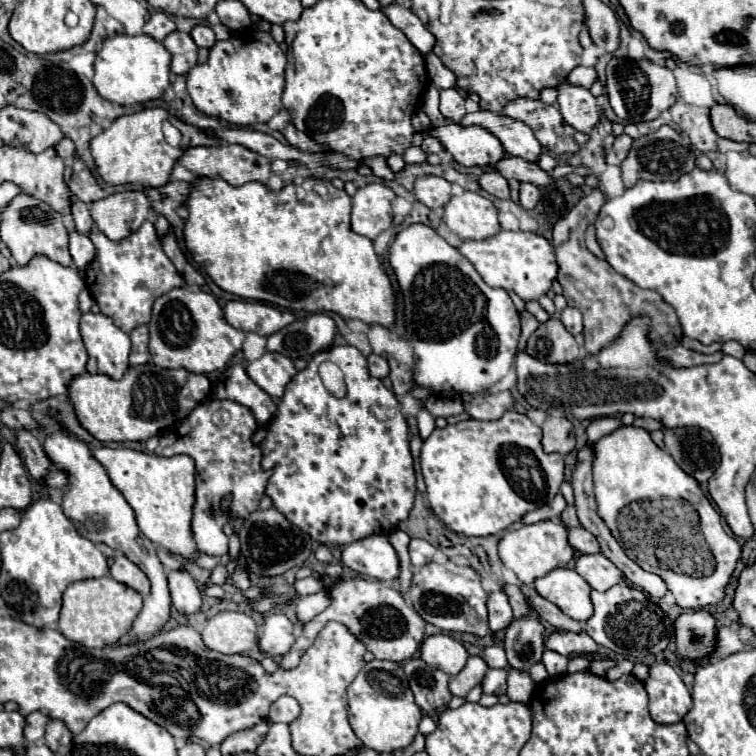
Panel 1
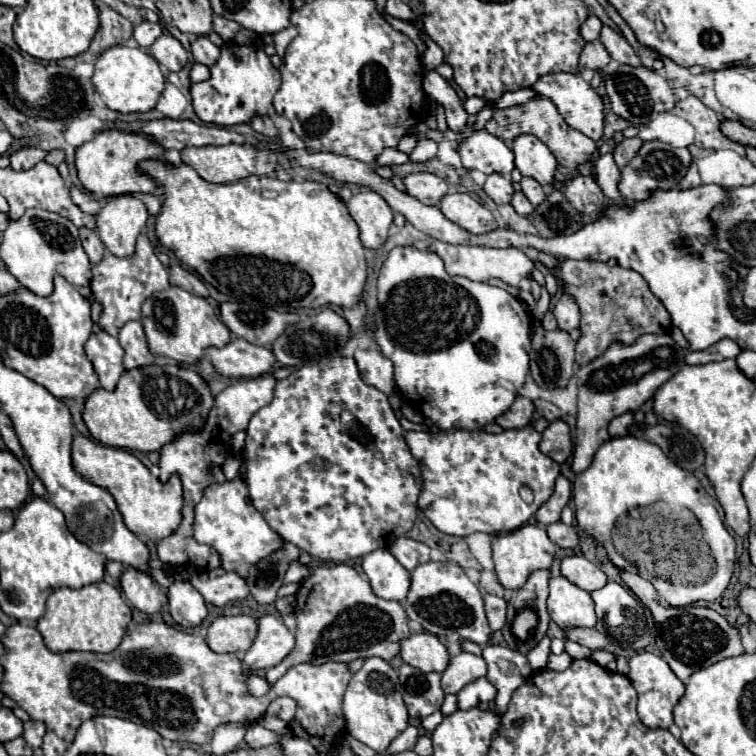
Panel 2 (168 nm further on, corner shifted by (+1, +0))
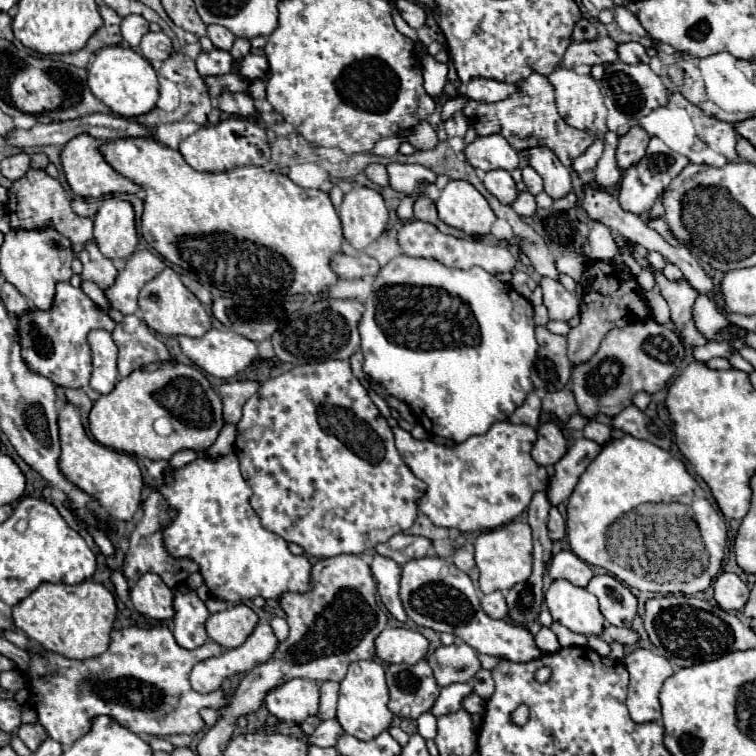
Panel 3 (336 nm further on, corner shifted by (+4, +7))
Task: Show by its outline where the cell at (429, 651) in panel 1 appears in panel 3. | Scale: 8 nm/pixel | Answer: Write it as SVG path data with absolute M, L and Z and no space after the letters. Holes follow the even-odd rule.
M387 628L377 636L377 656L387 664L417 664L427 658L429 640L411 628Z

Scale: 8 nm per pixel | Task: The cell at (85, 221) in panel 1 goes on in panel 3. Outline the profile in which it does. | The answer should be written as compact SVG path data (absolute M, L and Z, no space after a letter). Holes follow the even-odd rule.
M93 240L85 244L85 248L77 254L77 258L83 262L81 278L97 282L99 288L109 286L109 282L113 282L113 278L117 276L117 268L113 266L113 262L109 258L105 258L101 254L101 250L97 248L97 244Z

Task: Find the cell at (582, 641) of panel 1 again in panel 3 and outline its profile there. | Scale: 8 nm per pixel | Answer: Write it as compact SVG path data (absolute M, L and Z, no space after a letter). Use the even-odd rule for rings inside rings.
M541 628L541 632L535 636L535 642L543 654L553 654L553 652L561 650L557 636L549 628Z

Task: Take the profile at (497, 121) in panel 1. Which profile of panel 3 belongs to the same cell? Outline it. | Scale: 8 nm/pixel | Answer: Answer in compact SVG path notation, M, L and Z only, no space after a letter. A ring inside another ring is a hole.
M533 146L533 148L525 148L519 152L525 160L527 160L527 166L531 166L545 182L545 192L551 196L551 198L561 198L565 196L569 190L571 190L571 178L569 178L569 170L559 162L559 158L553 154L553 150L549 150L547 146Z

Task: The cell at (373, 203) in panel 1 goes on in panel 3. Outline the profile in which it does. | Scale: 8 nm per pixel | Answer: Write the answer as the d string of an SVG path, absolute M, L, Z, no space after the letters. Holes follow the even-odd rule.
M357 186L345 194L339 206L345 240L359 250L365 250L387 228L389 210L383 196L367 186Z

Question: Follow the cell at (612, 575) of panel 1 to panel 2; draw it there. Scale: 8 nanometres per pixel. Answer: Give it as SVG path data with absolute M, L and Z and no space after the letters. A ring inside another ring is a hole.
M578 555L564 557L562 565L560 565L560 573L562 573L562 577L566 577L568 581L572 581L574 585L578 585L584 591L602 589L608 581L598 565L590 563L584 557L578 557Z

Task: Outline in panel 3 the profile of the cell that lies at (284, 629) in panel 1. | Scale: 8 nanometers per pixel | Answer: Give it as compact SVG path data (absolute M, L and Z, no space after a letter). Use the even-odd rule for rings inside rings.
M259 622L259 624L255 626L253 634L251 634L239 648L225 650L225 652L223 652L221 656L217 656L217 658L207 658L207 660L199 662L199 664L193 668L193 672L191 672L191 686L193 686L197 692L203 692L203 694L205 694L205 692L213 692L213 690L217 690L217 688L221 686L221 682L223 682L225 678L229 678L229 676L233 676L233 674L249 672L249 670L253 670L257 664L267 662L267 660L273 656L277 644L279 644L279 642L277 642L277 638L275 638L275 634L273 634L271 624Z

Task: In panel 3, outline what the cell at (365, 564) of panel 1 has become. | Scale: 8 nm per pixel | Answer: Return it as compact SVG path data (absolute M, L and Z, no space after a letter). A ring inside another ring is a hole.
M381 554L373 556L371 562L371 574L377 582L377 590L379 596L383 600L383 604L387 606L387 610L401 622L407 620L407 614L401 606L401 598L399 598L399 582L401 582L401 566L397 562L393 562L391 558L385 558Z

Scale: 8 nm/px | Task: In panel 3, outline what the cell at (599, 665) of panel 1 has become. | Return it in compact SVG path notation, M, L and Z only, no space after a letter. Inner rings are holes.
M637 648L623 658L623 664L631 674L627 708L633 722L659 722L659 692L663 682L673 676L671 662L647 648Z

